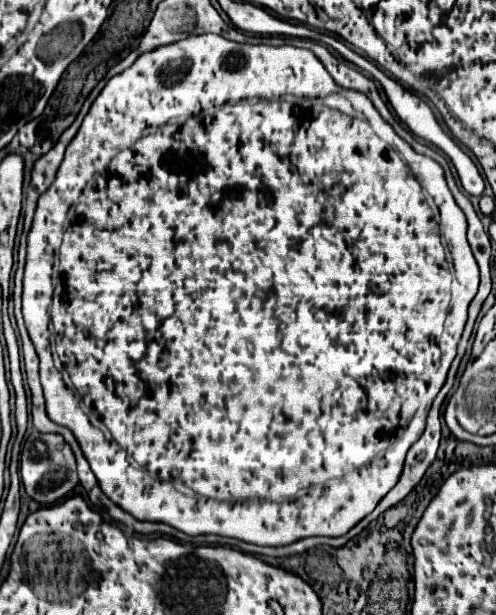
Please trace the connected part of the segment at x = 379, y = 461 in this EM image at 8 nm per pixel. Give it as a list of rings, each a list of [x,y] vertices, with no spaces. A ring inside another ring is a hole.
[[[204,34],[204,36],[188,36],[188,38],[184,38],[184,40],[180,40],[180,42],[174,42],[174,44],[168,44],[168,46],[162,46],[162,48],[158,48],[158,50],[152,50],[152,52],[148,52],[148,54],[142,54],[142,56],[138,56],[138,60],[136,60],[136,62],[134,62],[134,64],[132,64],[132,66],[130,66],[130,68],[126,68],[126,70],[124,70],[124,72],[120,72],[120,74],[116,74],[116,76],[114,76],[114,78],[110,78],[110,80],[108,80],[108,84],[106,84],[106,86],[104,86],[104,90],[102,90],[102,92],[100,92],[100,94],[98,94],[98,98],[96,98],[96,100],[94,100],[94,104],[92,104],[92,106],[90,106],[90,112],[88,112],[88,114],[86,114],[86,118],[84,118],[84,122],[82,122],[82,126],[80,126],[80,130],[78,130],[78,134],[76,134],[76,136],[74,136],[74,140],[72,140],[72,142],[70,142],[70,146],[68,146],[68,150],[66,150],[66,154],[64,154],[64,160],[62,160],[62,164],[60,164],[60,170],[58,170],[58,174],[56,174],[56,180],[54,180],[54,184],[52,184],[52,186],[50,186],[50,190],[48,190],[48,192],[44,192],[44,194],[42,194],[42,196],[40,196],[40,200],[38,200],[38,208],[36,208],[36,214],[34,214],[34,222],[32,222],[32,227],[31,227],[31,230],[30,230],[30,232],[29,232],[29,233],[28,233],[28,248],[26,248],[26,268],[24,268],[24,292],[22,292],[22,312],[24,312],[24,322],[26,322],[26,328],[28,328],[28,334],[30,334],[30,340],[32,340],[32,344],[34,344],[34,348],[36,348],[36,354],[38,354],[38,358],[40,358],[40,380],[42,380],[42,388],[44,388],[44,398],[46,398],[46,414],[48,414],[48,418],[50,418],[50,420],[52,420],[52,422],[56,422],[56,424],[60,424],[60,426],[66,426],[66,428],[68,428],[68,430],[70,430],[70,432],[72,432],[72,434],[74,434],[74,436],[76,436],[76,440],[78,440],[78,444],[80,444],[80,448],[82,448],[82,452],[84,452],[84,456],[86,456],[86,460],[88,460],[88,464],[90,464],[90,468],[92,468],[92,472],[94,472],[94,476],[96,476],[96,480],[98,480],[98,484],[100,484],[100,490],[102,490],[102,492],[104,492],[104,494],[106,494],[106,496],[108,496],[108,498],[110,498],[110,500],[112,500],[112,502],[114,502],[114,504],[116,504],[116,506],[120,506],[120,508],[122,508],[122,510],[126,510],[126,512],[128,512],[128,514],[132,514],[132,516],[134,516],[134,518],[136,518],[136,520],[148,520],[148,522],[162,522],[162,524],[168,524],[168,526],[172,526],[172,528],[176,528],[176,530],[180,530],[180,532],[184,532],[184,534],[190,534],[190,536],[198,536],[198,534],[216,534],[216,536],[228,536],[228,538],[236,538],[236,540],[244,540],[244,542],[248,542],[248,544],[258,544],[258,546],[286,546],[286,544],[292,544],[292,542],[298,542],[298,540],[302,540],[302,538],[308,538],[308,536],[334,536],[334,538],[338,538],[338,536],[344,536],[344,534],[348,534],[348,530],[350,530],[350,528],[352,528],[352,526],[356,526],[356,524],[358,524],[358,522],[360,522],[360,520],[362,520],[362,518],[364,518],[364,516],[368,516],[368,514],[370,514],[370,512],[372,512],[372,510],[374,510],[374,508],[376,508],[376,504],[378,504],[378,502],[380,502],[380,500],[382,500],[382,498],[384,498],[384,496],[386,496],[386,494],[388,494],[388,492],[390,492],[390,490],[392,490],[392,488],[394,488],[394,486],[396,486],[396,482],[398,482],[398,478],[400,478],[400,474],[402,474],[402,466],[404,466],[404,456],[406,456],[406,452],[408,452],[408,440],[410,440],[410,446],[412,446],[412,444],[414,444],[414,442],[416,442],[416,440],[418,440],[418,438],[420,438],[420,434],[422,434],[422,432],[424,432],[424,429],[425,429],[425,426],[426,426],[426,416],[428,416],[428,410],[430,410],[430,406],[432,406],[432,400],[434,400],[434,398],[436,398],[436,394],[438,394],[438,392],[440,392],[440,388],[442,388],[442,386],[444,386],[444,383],[445,383],[445,382],[446,382],[446,376],[447,376],[447,374],[448,374],[448,371],[449,371],[449,368],[450,368],[450,366],[451,366],[451,363],[452,363],[452,361],[453,361],[453,359],[454,359],[454,358],[455,358],[455,356],[456,356],[456,353],[457,353],[457,346],[458,346],[458,343],[459,343],[459,341],[460,341],[460,339],[461,339],[461,336],[462,336],[462,332],[463,332],[463,330],[464,330],[464,327],[465,327],[465,324],[466,324],[466,321],[467,321],[467,317],[468,317],[468,316],[467,316],[467,315],[468,315],[468,307],[469,307],[469,304],[470,304],[470,302],[471,302],[471,301],[472,301],[472,300],[473,300],[473,298],[474,298],[474,297],[475,297],[475,295],[476,295],[476,293],[477,293],[477,291],[478,291],[478,276],[480,276],[480,274],[478,274],[478,264],[477,264],[477,262],[476,262],[476,260],[474,260],[474,256],[472,256],[472,250],[470,250],[470,244],[468,244],[468,240],[466,240],[466,218],[464,218],[464,212],[462,212],[462,210],[460,210],[460,208],[458,208],[458,206],[456,206],[456,202],[454,202],[454,198],[452,198],[452,192],[450,192],[450,190],[448,190],[448,186],[446,186],[446,180],[444,180],[444,170],[442,170],[442,168],[440,168],[440,164],[436,164],[436,162],[434,162],[434,160],[432,160],[432,158],[428,158],[428,156],[422,156],[422,154],[416,154],[416,152],[414,152],[414,150],[412,150],[412,146],[410,146],[410,144],[408,144],[408,142],[404,142],[404,140],[402,140],[402,138],[400,138],[400,136],[398,136],[398,134],[396,134],[396,132],[395,132],[395,131],[394,131],[394,129],[393,129],[393,128],[392,128],[392,126],[390,126],[390,125],[389,125],[389,124],[388,124],[388,123],[387,123],[387,122],[386,122],[386,121],[385,121],[385,120],[384,120],[384,119],[383,119],[383,118],[382,118],[382,117],[381,117],[381,115],[380,115],[380,113],[379,113],[379,112],[378,112],[378,111],[377,111],[377,110],[376,110],[376,108],[375,108],[375,107],[374,107],[374,105],[373,105],[373,104],[372,104],[372,102],[371,102],[371,100],[370,100],[370,99],[369,99],[369,98],[368,98],[368,97],[367,97],[367,96],[366,96],[366,95],[365,95],[365,94],[362,94],[362,93],[361,93],[361,92],[358,92],[358,91],[356,91],[356,90],[351,90],[351,89],[344,89],[344,88],[340,88],[340,86],[338,86],[338,84],[336,84],[336,82],[334,82],[334,80],[332,80],[332,76],[330,76],[330,74],[328,74],[328,72],[326,72],[326,68],[324,68],[324,66],[322,66],[322,62],[320,62],[320,60],[318,60],[318,58],[316,58],[316,56],[314,56],[314,54],[312,54],[312,52],[310,52],[310,50],[302,50],[302,48],[294,48],[294,46],[280,46],[280,48],[274,48],[274,46],[252,46],[252,44],[236,44],[236,42],[230,42],[230,40],[226,40],[226,38],[222,38],[222,36],[218,36],[218,34]],[[58,248],[60,248],[60,268],[58,268],[58,274],[60,274],[60,280],[62,280],[62,282],[60,282],[60,284],[62,284],[62,294],[60,294],[60,303],[53,303],[53,304],[52,304],[52,290],[54,290],[54,284],[52,284],[52,282],[50,282],[50,280],[52,280],[52,262],[54,262],[54,252],[56,252],[56,250],[58,250]],[[48,322],[50,322],[50,324],[49,324],[49,332],[50,332],[50,337],[49,337],[49,342],[50,342],[50,345],[51,345],[51,349],[52,349],[52,351],[53,351],[53,352],[54,352],[54,358],[55,358],[55,362],[59,362],[59,361],[60,361],[60,362],[61,362],[61,363],[62,363],[62,364],[64,364],[64,368],[65,368],[65,372],[68,372],[68,374],[70,374],[70,378],[72,378],[72,382],[74,382],[74,387],[75,387],[75,389],[76,389],[76,392],[78,392],[78,396],[76,396],[76,394],[74,394],[74,392],[72,392],[72,390],[68,390],[68,388],[66,388],[66,384],[64,384],[64,382],[62,382],[62,374],[60,374],[60,372],[58,372],[58,370],[56,370],[56,368],[54,368],[54,366],[52,366],[52,352],[50,352],[50,346],[48,346]],[[76,400],[80,400],[80,402],[82,402],[82,404],[84,404],[84,406],[86,406],[86,408],[88,408],[88,410],[90,410],[90,412],[92,412],[92,414],[94,414],[94,416],[96,416],[96,418],[98,418],[98,422],[102,422],[102,424],[104,424],[104,428],[106,428],[106,430],[102,430],[102,428],[96,428],[96,426],[94,426],[94,424],[92,424],[92,422],[90,422],[90,418],[88,418],[88,414],[86,414],[86,412],[84,412],[84,410],[82,410],[82,406],[80,406],[80,402],[76,402]]]

